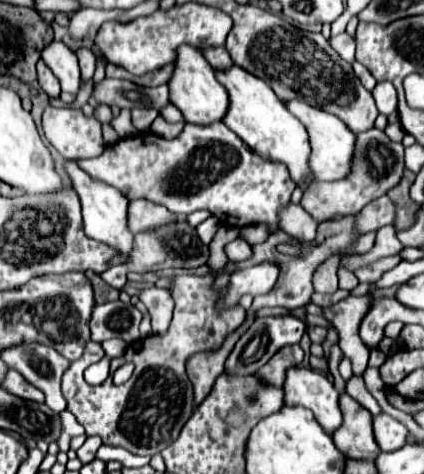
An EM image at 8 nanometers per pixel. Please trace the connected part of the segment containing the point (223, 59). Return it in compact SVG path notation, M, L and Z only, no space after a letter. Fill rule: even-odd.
M208 47L206 51L200 51L204 55L204 59L214 67L214 69L226 69L232 65L232 59L228 55L228 51L224 47Z

